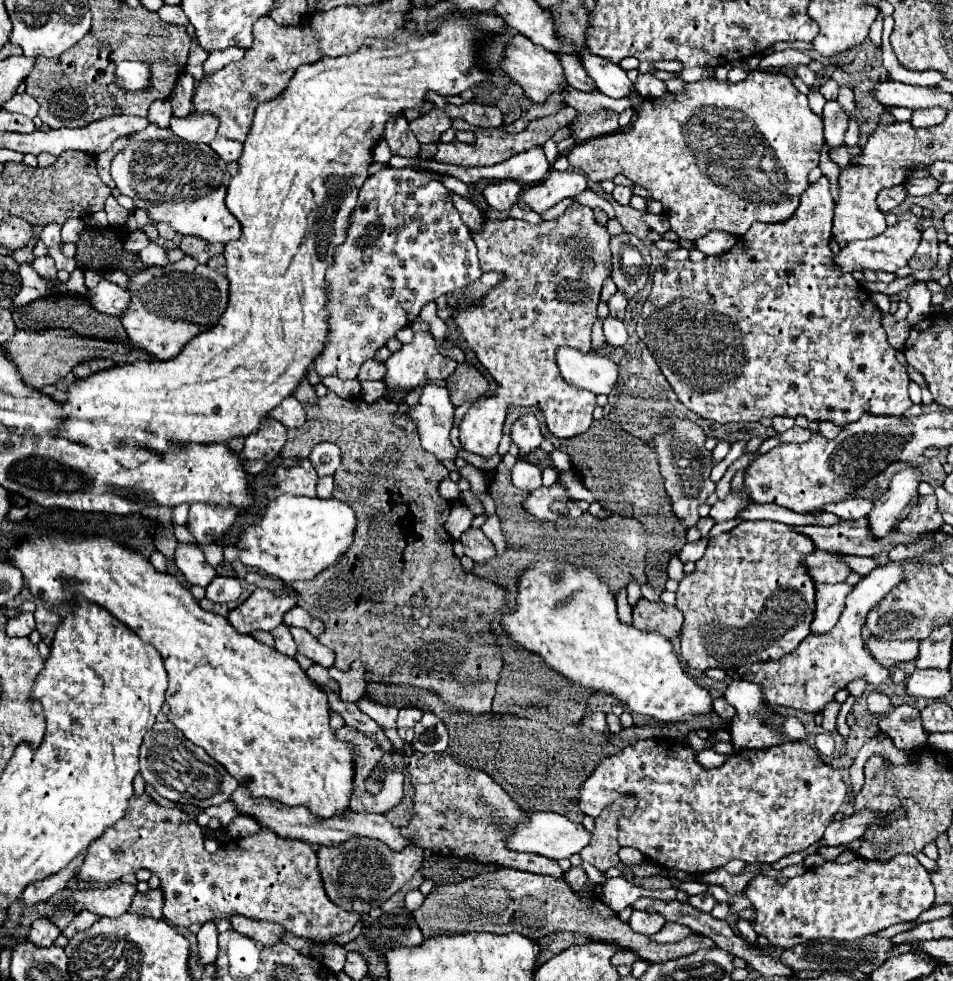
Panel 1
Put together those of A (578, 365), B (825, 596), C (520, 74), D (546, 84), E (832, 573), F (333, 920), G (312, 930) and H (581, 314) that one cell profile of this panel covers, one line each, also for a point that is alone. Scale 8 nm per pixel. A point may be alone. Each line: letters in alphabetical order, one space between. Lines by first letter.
A
B
C D
E
F G
H

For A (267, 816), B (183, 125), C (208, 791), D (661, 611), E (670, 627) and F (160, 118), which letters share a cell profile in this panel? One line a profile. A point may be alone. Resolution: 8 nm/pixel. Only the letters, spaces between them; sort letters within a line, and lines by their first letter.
A
B
C
D E
F

